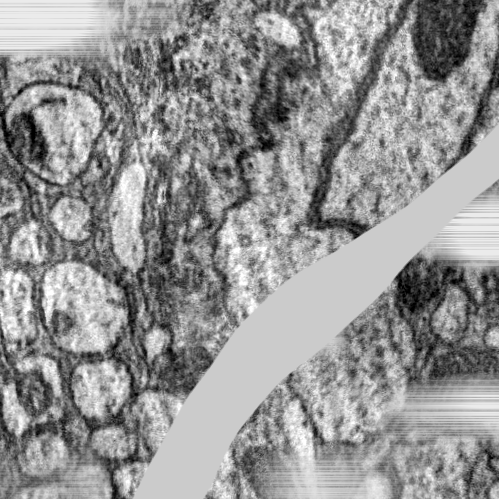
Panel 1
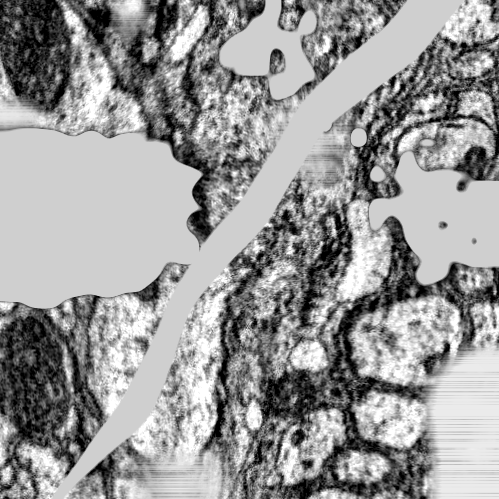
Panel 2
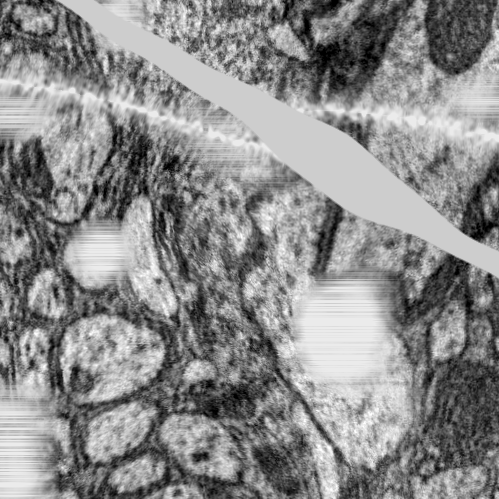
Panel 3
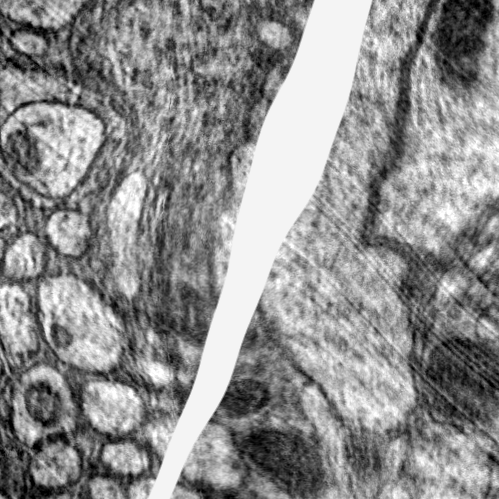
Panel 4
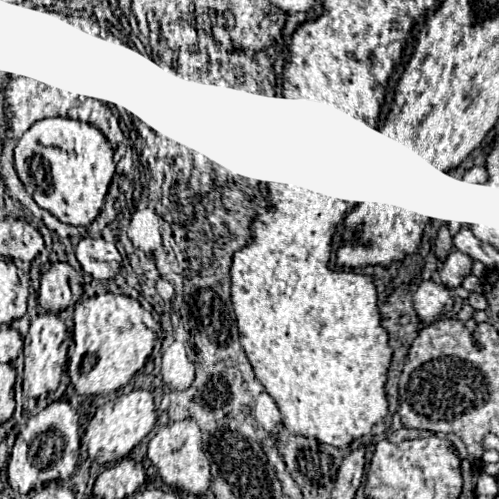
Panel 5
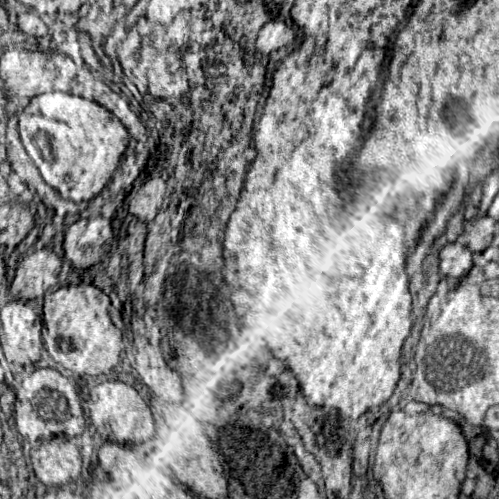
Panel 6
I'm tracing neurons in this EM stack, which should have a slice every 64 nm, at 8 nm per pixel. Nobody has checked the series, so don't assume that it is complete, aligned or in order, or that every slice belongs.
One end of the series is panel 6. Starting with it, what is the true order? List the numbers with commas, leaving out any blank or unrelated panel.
6, 5, 4, 1, 3, 2

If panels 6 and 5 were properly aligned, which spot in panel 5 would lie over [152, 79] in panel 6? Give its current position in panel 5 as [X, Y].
[164, 27]

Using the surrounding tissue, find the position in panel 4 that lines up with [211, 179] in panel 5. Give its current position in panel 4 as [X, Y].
[203, 126]

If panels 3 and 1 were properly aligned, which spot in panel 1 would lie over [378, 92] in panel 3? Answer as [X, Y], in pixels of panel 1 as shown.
[371, 107]

